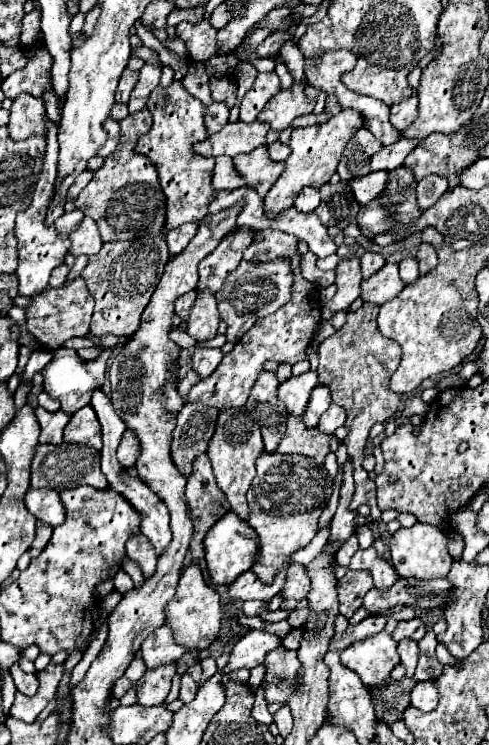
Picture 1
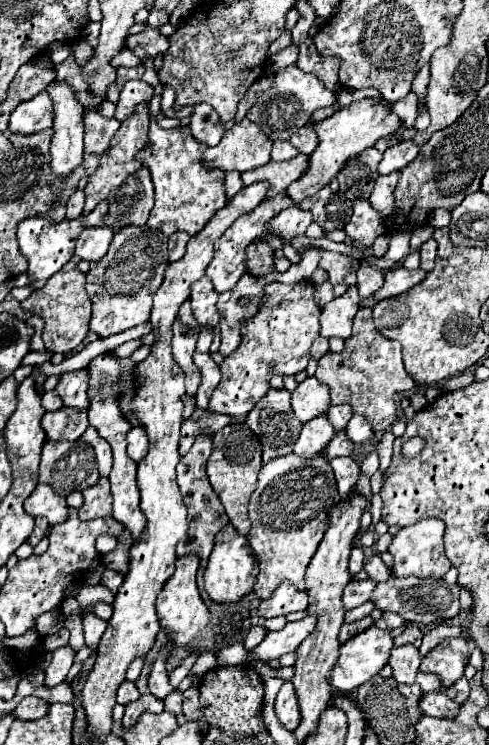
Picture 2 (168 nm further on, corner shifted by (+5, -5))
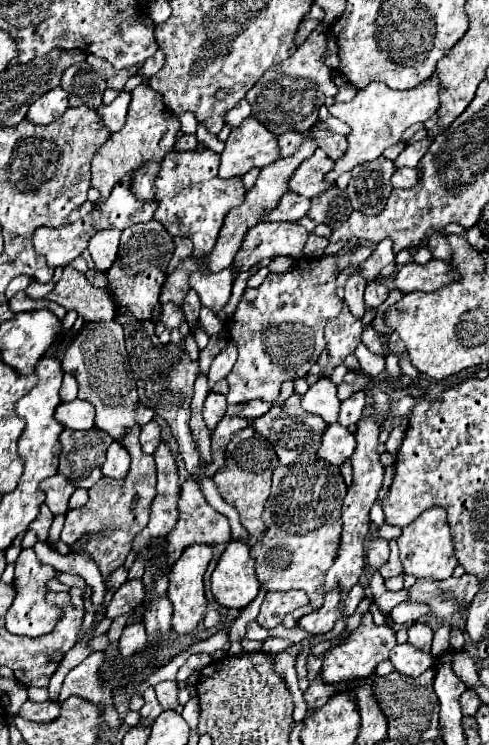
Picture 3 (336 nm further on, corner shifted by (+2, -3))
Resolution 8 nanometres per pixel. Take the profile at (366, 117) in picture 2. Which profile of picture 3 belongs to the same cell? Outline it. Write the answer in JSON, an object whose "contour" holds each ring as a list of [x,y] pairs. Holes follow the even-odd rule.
{"contour":[[[429,77],[421,85],[405,91],[393,91],[385,83],[371,83],[367,89],[357,91],[357,95],[349,103],[335,103],[329,107],[329,113],[341,121],[345,121],[351,127],[351,133],[347,135],[347,151],[335,161],[333,169],[329,171],[329,177],[325,177],[331,185],[337,181],[337,177],[345,171],[351,171],[355,165],[361,165],[365,161],[377,159],[387,147],[397,143],[405,129],[409,129],[415,123],[427,121],[439,107],[439,81],[435,77]]]}

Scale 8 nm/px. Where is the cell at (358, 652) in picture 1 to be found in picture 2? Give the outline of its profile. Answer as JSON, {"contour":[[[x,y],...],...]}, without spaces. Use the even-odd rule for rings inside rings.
{"contour":[[[370,627],[348,639],[340,647],[340,657],[334,665],[334,671],[328,675],[330,685],[342,693],[358,689],[388,663],[392,645],[390,633],[378,627]]]}

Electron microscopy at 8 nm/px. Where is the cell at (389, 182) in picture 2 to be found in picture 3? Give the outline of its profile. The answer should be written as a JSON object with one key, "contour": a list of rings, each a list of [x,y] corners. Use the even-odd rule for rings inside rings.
{"contour":[[[403,167],[403,169],[395,171],[395,175],[391,177],[391,185],[393,187],[411,187],[411,185],[417,183],[417,179],[419,179],[419,171],[417,169]]]}

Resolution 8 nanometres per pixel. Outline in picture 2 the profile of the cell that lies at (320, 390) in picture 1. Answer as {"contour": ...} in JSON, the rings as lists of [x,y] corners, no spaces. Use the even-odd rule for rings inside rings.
{"contour":[[[320,415],[314,421],[304,423],[302,437],[298,437],[298,443],[294,445],[294,453],[302,459],[312,459],[324,453],[328,443],[334,439],[336,431],[330,425],[326,415]]]}

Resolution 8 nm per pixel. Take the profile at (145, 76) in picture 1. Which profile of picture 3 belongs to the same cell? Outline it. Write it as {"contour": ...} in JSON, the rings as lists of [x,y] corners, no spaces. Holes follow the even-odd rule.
{"contour":[[[121,91],[119,97],[111,105],[101,105],[97,109],[97,113],[101,115],[101,121],[113,133],[125,125],[125,117],[127,117],[127,109],[129,109],[129,97],[131,97],[131,91]]]}

